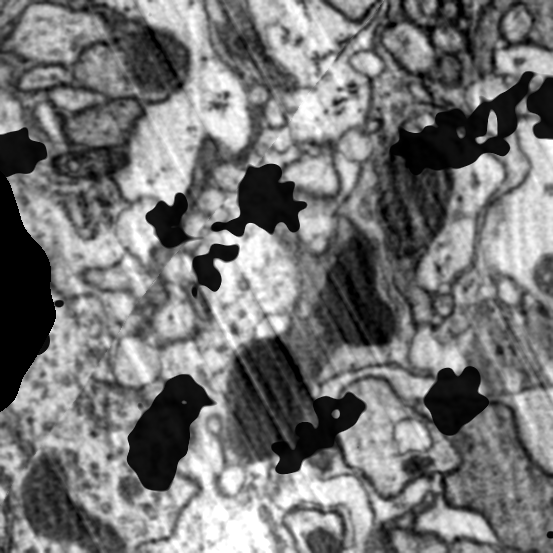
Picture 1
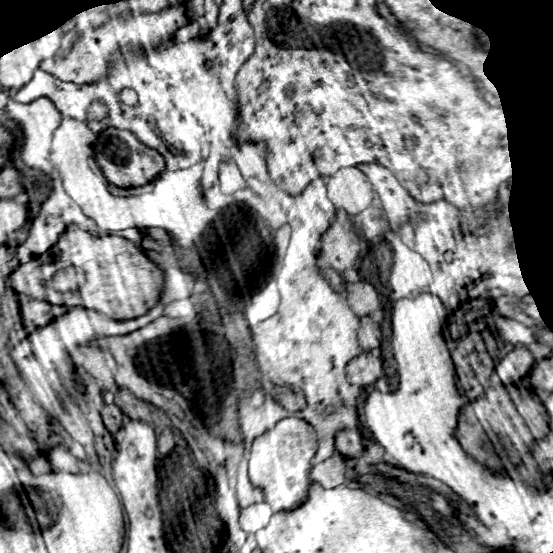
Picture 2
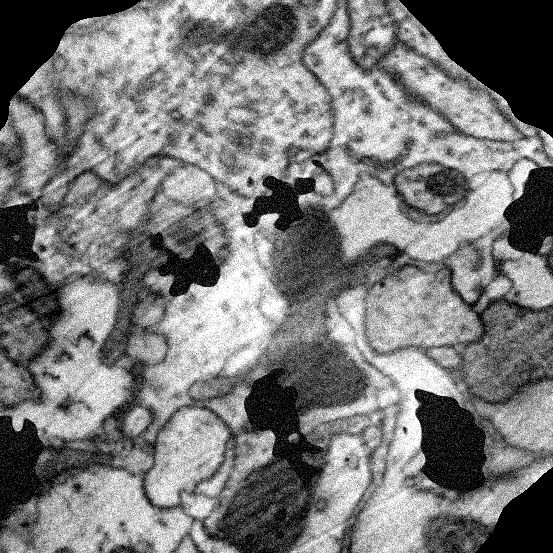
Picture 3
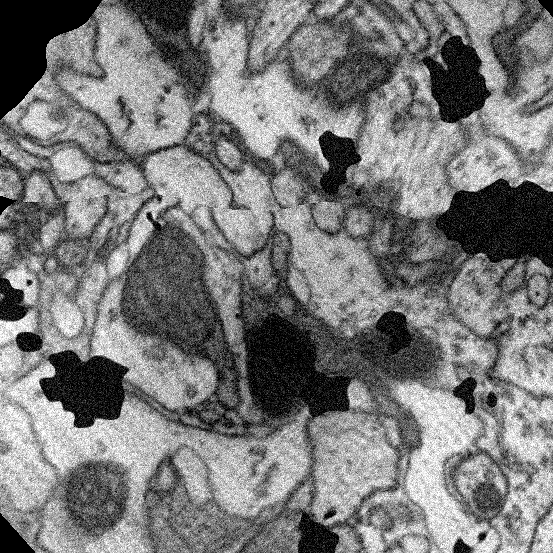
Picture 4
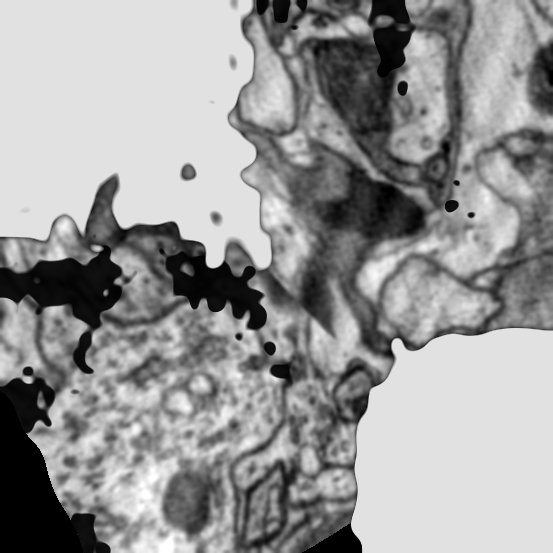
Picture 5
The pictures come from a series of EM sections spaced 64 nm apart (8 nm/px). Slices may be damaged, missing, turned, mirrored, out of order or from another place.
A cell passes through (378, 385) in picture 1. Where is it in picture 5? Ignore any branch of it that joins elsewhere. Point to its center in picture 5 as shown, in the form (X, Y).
(423, 302)

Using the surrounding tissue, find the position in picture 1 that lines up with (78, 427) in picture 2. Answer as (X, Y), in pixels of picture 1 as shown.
(479, 313)

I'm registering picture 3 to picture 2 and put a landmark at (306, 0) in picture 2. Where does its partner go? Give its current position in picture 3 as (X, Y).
(247, 2)

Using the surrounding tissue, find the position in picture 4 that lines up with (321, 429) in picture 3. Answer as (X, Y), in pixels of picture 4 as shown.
(226, 354)

